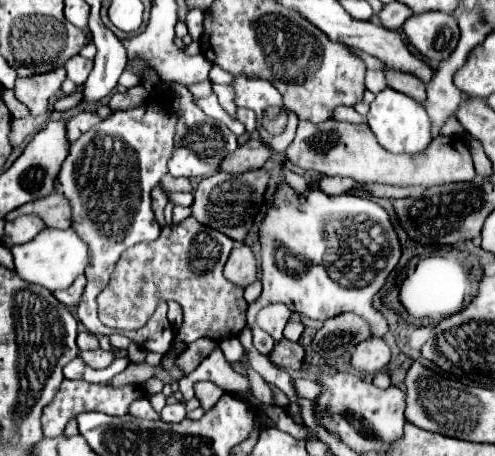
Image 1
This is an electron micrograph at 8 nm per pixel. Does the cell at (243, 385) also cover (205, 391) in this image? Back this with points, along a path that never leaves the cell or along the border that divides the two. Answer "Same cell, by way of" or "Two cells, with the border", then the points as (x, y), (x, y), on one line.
Two cells, with the border (194, 386), (197, 382), (209, 381), (216, 384), (216, 386), (219, 386), (222, 390), (224, 390), (224, 392)

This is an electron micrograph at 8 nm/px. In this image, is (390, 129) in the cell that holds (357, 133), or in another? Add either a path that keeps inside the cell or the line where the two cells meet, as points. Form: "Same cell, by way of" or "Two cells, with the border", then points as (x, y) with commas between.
Two cells, with the border (367, 122), (379, 144), (395, 154), (420, 154), (429, 147), (432, 139)

